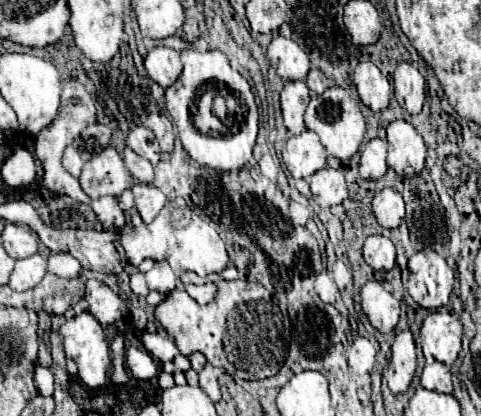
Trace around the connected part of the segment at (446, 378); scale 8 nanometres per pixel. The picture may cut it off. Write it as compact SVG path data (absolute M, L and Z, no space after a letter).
M428 360L424 370L422 370L422 376L420 376L420 382L426 390L434 390L434 392L444 392L444 394L450 394L452 392L452 374L450 374L450 368L442 362L436 362L436 360Z

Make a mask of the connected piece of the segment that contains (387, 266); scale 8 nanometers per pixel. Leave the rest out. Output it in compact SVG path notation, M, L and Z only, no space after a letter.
M368 236L364 242L364 260L374 270L392 270L396 264L396 248L386 236Z

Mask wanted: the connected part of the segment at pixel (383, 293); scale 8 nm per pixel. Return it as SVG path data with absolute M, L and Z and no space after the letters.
M370 280L368 284L364 284L360 294L362 310L368 316L370 324L382 334L392 332L398 324L400 302L378 280Z

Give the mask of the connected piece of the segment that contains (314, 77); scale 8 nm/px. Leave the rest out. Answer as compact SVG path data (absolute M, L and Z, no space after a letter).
M312 68L312 70L308 72L306 84L308 84L308 88L310 88L314 94L322 94L326 88L332 86L332 82L330 82L318 68Z

